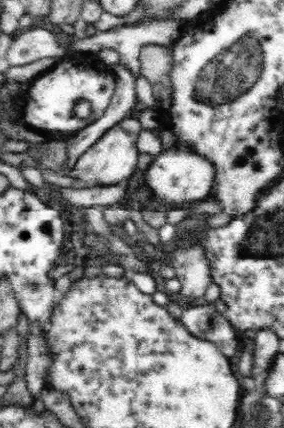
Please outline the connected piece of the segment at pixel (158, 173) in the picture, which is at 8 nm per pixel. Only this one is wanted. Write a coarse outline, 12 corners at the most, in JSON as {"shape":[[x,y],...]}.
{"shape":[[184,145],[153,160],[146,182],[174,208],[211,194],[212,161]]}

